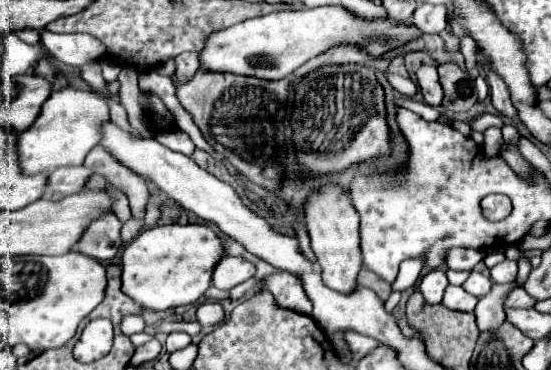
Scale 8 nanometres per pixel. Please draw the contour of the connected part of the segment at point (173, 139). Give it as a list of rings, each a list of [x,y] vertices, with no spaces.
[[[182,130],[161,131],[161,133],[155,135],[155,139],[169,149],[175,152],[181,152],[187,156],[191,156],[195,150],[195,144]]]

